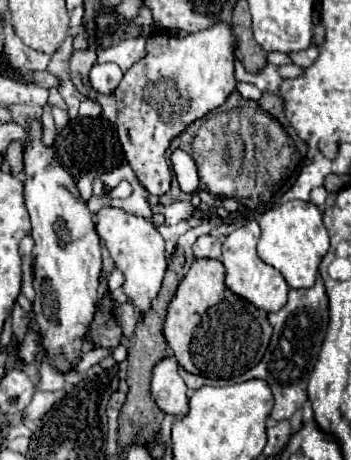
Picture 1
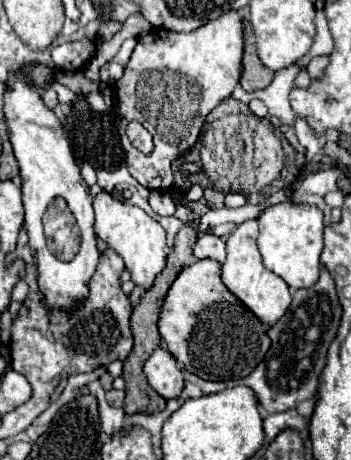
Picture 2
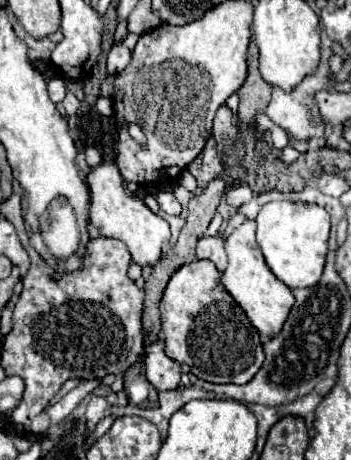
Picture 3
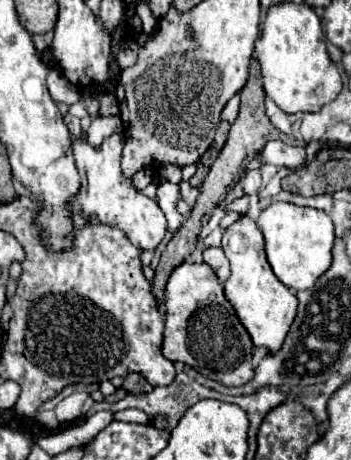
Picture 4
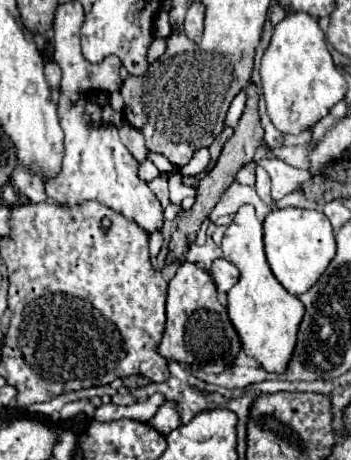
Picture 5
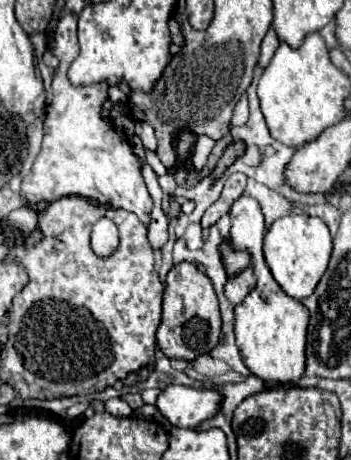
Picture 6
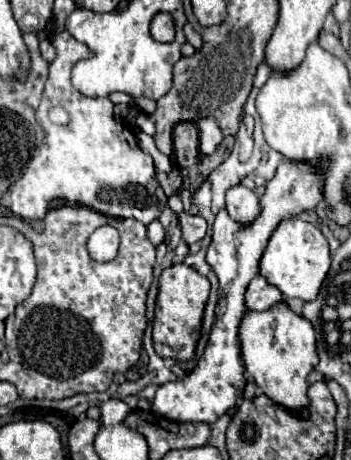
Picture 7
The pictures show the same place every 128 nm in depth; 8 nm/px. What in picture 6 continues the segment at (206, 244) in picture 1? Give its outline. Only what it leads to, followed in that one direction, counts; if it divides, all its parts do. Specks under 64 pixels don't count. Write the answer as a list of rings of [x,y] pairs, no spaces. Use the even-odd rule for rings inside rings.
[[[246,268],[240,274],[226,278],[224,296],[232,302],[232,306],[236,306],[246,298],[246,294],[252,290],[252,286],[254,286],[254,272],[252,272],[252,268]]]

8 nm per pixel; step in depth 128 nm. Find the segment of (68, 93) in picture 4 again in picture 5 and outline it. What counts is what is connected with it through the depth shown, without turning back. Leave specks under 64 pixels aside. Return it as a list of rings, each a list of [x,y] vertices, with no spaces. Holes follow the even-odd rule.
[[[48,62],[44,72],[46,72],[46,80],[48,80],[50,88],[60,90],[60,66],[56,62]]]

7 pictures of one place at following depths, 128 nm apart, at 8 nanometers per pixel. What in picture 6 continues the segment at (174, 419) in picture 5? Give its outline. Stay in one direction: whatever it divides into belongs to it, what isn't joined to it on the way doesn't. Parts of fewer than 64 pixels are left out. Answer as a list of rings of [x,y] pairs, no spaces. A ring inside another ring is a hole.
[[[172,384],[156,400],[158,410],[178,428],[196,428],[198,422],[212,418],[222,402],[216,390],[196,390]]]

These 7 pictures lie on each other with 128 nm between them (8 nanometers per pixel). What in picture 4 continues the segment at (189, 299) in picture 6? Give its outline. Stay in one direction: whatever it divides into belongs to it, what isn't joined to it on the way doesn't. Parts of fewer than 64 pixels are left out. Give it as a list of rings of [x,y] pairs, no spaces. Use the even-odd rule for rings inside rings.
[[[204,262],[180,264],[164,290],[166,328],[162,354],[172,362],[182,362],[196,370],[206,372],[210,362],[210,378],[224,386],[244,386],[252,380],[252,354],[254,344],[250,334],[238,320],[232,304],[224,296],[224,286],[212,268]]]

